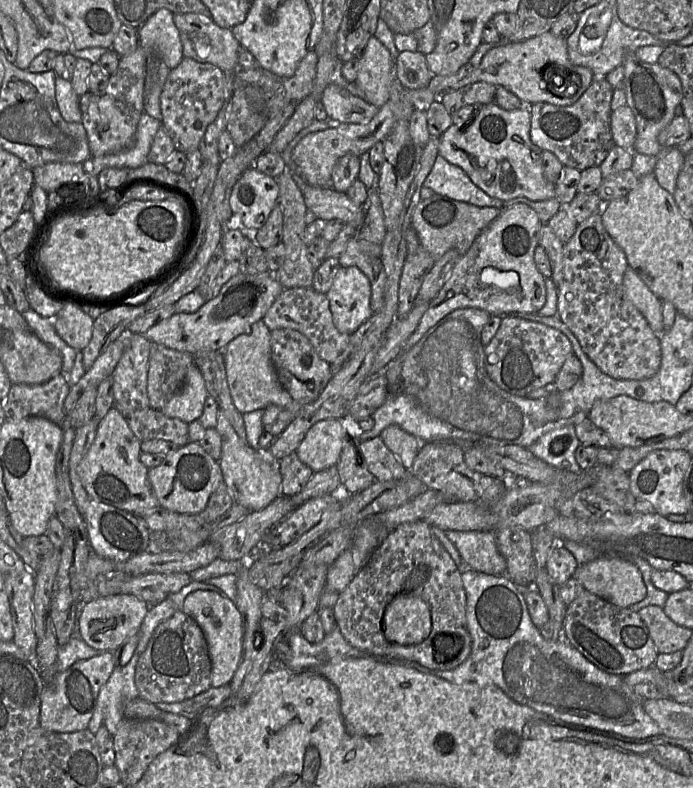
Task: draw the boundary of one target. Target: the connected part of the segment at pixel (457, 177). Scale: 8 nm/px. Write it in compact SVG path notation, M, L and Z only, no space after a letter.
M440 154L437 155L423 186L432 189L439 195L477 207L497 207L500 209L505 207L504 202L488 196L471 181L460 167L449 163Z

